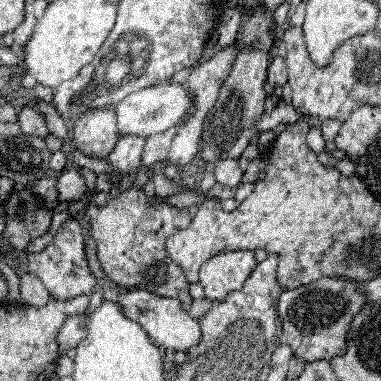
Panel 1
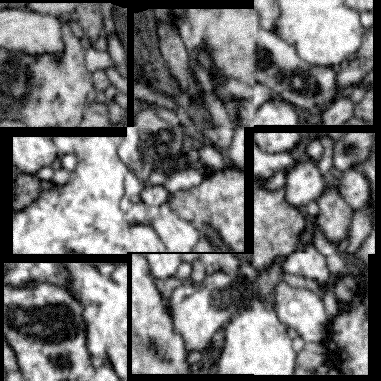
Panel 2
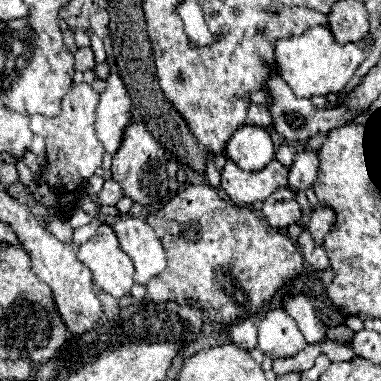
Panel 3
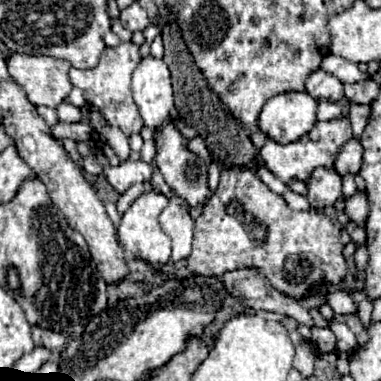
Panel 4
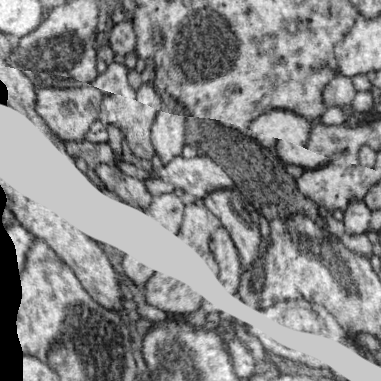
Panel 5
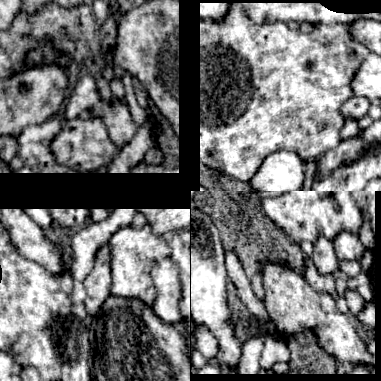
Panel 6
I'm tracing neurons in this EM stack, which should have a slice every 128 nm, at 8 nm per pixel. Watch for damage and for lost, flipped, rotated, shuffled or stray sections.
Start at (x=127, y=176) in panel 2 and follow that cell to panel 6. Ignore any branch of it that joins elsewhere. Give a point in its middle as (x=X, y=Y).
(x=98, y=287)

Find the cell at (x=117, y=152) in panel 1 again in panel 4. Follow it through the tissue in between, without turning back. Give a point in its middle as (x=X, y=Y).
(x=319, y=148)

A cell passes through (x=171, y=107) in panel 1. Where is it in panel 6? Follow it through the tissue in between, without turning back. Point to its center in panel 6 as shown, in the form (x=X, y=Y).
(x=357, y=107)

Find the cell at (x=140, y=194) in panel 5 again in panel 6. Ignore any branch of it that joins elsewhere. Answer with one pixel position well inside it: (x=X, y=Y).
(x=34, y=141)

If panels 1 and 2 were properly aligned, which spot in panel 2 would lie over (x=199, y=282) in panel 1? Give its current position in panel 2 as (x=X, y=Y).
(x=185, y=261)

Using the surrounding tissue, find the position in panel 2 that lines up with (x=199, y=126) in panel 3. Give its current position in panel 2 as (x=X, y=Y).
(x=226, y=117)

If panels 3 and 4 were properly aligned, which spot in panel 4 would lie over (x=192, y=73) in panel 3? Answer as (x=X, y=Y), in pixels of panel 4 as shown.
(x=234, y=41)

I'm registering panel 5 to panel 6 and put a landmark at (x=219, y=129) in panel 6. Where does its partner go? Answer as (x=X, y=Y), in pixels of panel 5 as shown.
(x=205, y=86)

